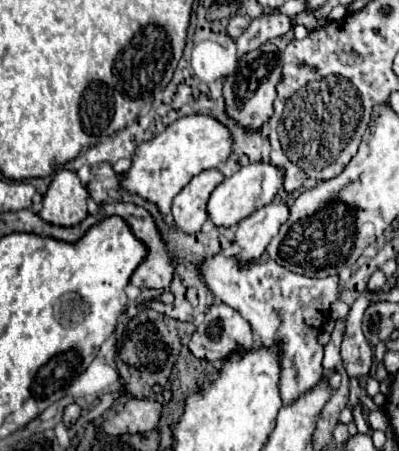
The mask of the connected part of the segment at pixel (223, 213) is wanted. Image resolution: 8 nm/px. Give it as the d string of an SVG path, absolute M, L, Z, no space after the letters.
M257 161L257 163L249 163L249 165L241 167L233 177L219 183L215 187L215 191L211 193L211 199L207 203L209 219L217 227L233 227L241 219L249 217L255 209L269 205L273 201L273 197L277 195L277 191L283 187L283 181L285 181L285 169L277 167L273 163Z

